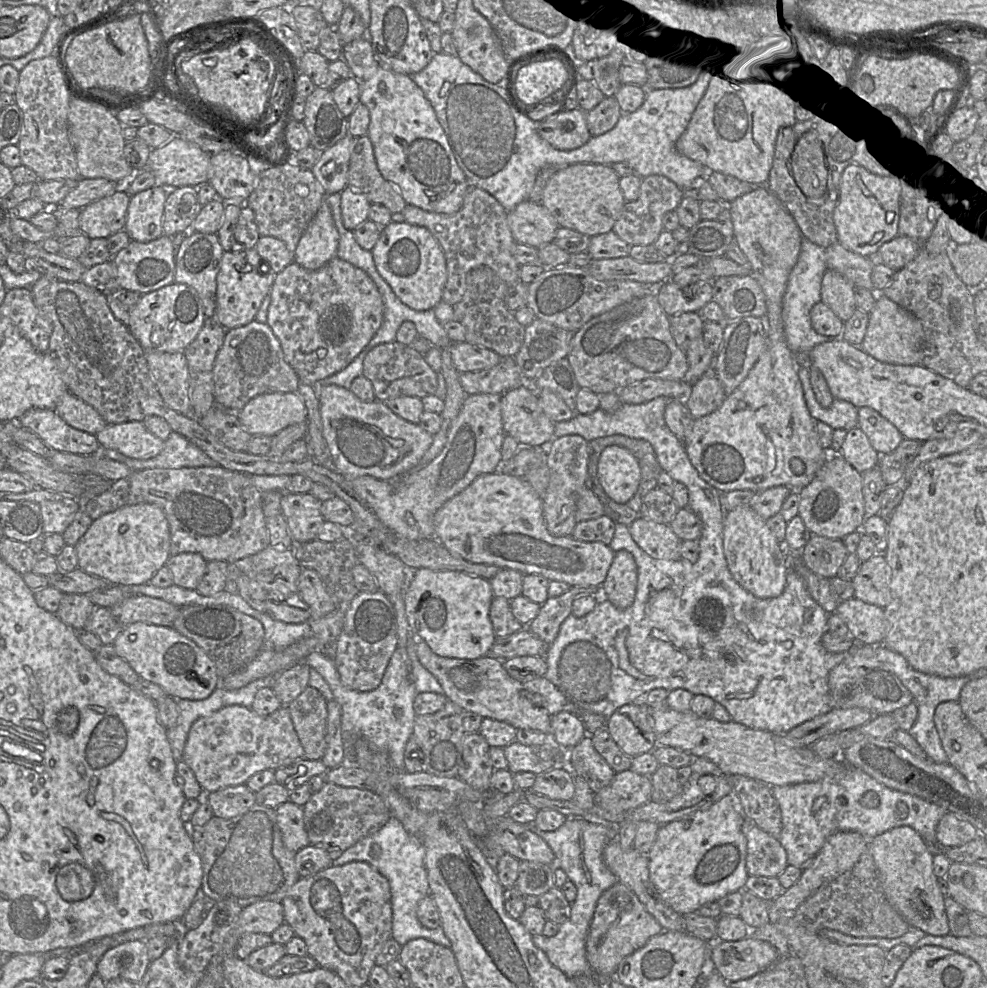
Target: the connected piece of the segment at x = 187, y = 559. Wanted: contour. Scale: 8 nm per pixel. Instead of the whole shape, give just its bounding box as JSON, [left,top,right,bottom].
[166,552,208,589]

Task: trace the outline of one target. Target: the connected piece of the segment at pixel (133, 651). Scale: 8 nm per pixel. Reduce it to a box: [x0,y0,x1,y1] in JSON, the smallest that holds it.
[113,622,220,699]

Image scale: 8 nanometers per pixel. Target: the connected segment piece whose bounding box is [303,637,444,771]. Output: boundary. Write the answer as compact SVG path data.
M411 637L405 648L397 648L385 670L380 685L369 692L348 688L341 680L334 660L321 651L314 651L303 661L316 670L328 683L334 699L341 706L341 734L344 743L344 762L354 763L352 746L356 738L364 738L370 745L385 752L389 760L391 753L404 771L404 751L413 733L416 718L413 704L418 693L443 694L438 680L420 663L416 652L417 639Z

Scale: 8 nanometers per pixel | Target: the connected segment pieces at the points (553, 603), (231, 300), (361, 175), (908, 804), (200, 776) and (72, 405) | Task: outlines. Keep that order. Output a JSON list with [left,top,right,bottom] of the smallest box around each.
[[523,586,600,644],[214,247,276,330],[347,134,407,214],[771,765,948,869],[182,705,304,793],[54,392,107,434]]

